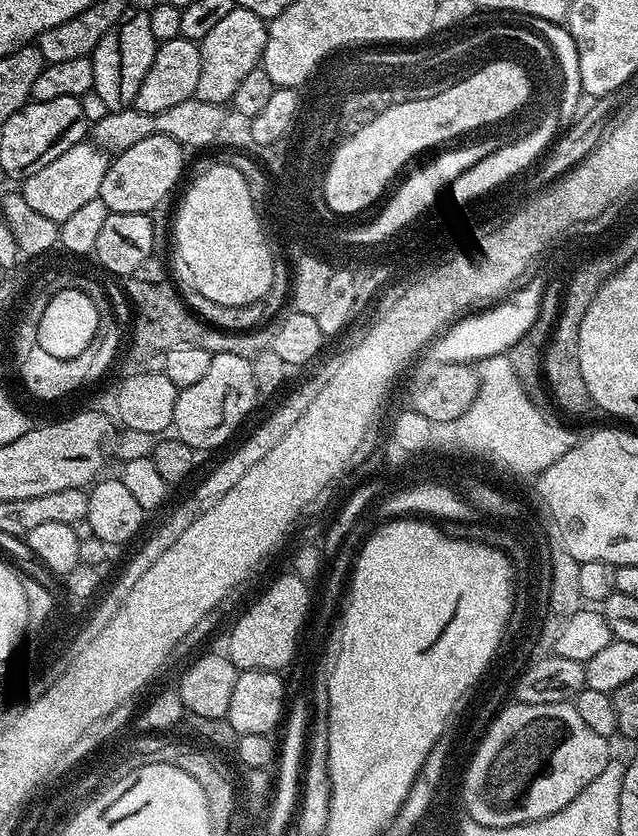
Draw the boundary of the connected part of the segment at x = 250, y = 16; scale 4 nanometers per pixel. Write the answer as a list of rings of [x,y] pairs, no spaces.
[[[236,7],[217,22],[206,34],[204,40],[199,41],[202,54],[202,75],[198,78],[198,90],[195,99],[205,100],[211,104],[221,106],[231,101],[234,90],[250,70],[261,67],[266,50],[266,38],[268,37],[268,25],[265,17],[254,14],[254,10]]]

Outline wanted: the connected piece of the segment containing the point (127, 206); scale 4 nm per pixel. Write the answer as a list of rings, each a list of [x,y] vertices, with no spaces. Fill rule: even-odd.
[[[153,134],[150,138],[142,138],[142,142],[134,142],[134,146],[111,161],[98,199],[108,207],[109,212],[155,213],[155,208],[175,190],[184,172],[184,155],[184,145],[163,134]]]

